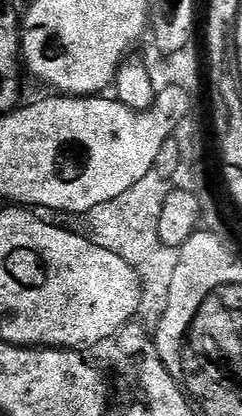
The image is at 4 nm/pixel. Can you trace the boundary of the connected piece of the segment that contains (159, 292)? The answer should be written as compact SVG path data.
M153 170L116 199L92 208L84 221L88 225L87 236L94 245L120 255L135 269L142 283L138 317L150 329L157 328L163 318L172 277L179 262L179 249L170 248L160 241L161 208L171 190L169 180Z

